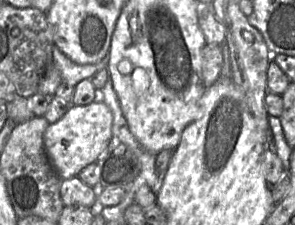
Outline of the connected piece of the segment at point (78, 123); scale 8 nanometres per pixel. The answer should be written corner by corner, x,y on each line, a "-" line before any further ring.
104,101
87,105
72,105
56,122
51,123
43,135
46,154
62,180
75,177
115,142
112,136
113,114

